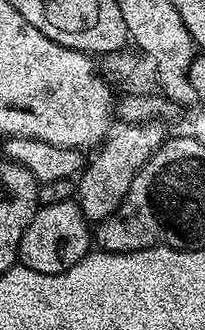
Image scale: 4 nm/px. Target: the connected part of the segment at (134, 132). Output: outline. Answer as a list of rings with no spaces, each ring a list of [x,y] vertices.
[[[150,121],[148,123],[134,123],[132,125],[121,125],[100,146],[97,154],[80,172],[77,183],[77,195],[75,202],[83,209],[85,219],[91,223],[98,223],[110,216],[111,213],[122,203],[123,197],[127,197],[127,189],[131,189],[131,181],[143,169],[153,154],[160,149],[161,144],[167,138],[167,132],[160,127],[160,122]]]

